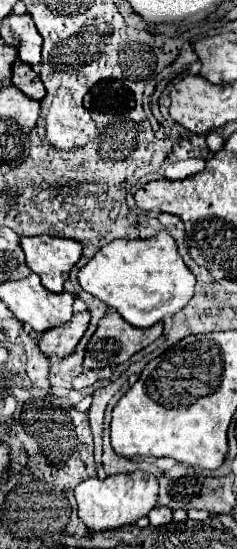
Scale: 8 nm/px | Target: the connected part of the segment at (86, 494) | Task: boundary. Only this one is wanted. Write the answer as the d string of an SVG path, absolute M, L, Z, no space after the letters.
M134 471L126 475L112 475L106 479L86 479L74 489L78 501L78 517L92 531L110 531L126 525L134 525L140 517L146 517L158 501L158 481L152 473Z

